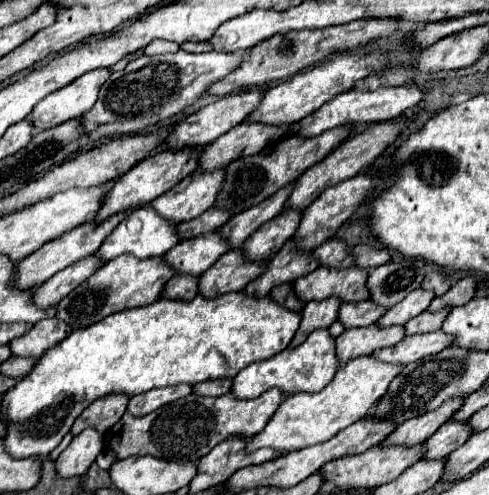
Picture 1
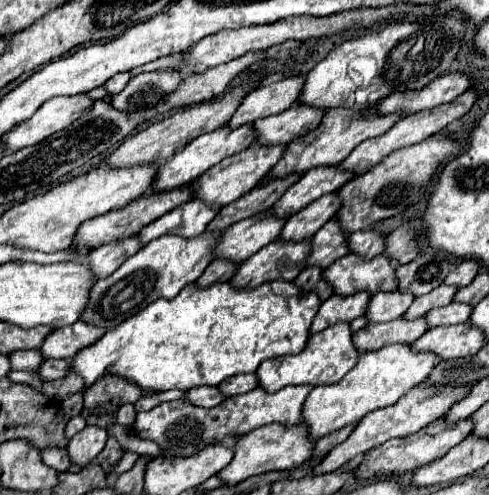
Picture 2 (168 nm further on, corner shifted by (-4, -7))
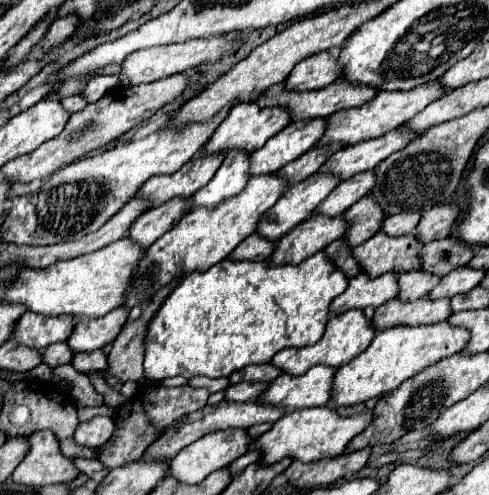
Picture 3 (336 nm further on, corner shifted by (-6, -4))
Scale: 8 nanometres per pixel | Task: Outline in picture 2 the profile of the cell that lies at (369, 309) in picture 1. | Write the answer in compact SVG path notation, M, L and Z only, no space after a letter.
M398 291L376 293L370 297L364 317L368 319L368 323L394 321L394 319L402 317L402 313L410 307L412 301L414 301L414 297L410 293L398 293Z

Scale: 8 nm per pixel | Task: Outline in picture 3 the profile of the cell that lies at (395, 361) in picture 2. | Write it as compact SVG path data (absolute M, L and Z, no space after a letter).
M448 320L436 324L422 326L394 326L388 330L380 330L372 344L350 360L348 366L342 366L334 376L332 402L336 406L352 406L366 402L374 396L388 394L398 388L410 376L422 372L424 368L436 364L438 360L462 352L470 340L470 332L460 326L450 326Z

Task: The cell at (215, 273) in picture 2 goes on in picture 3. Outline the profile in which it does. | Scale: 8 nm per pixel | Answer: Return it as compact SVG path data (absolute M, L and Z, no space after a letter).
M254 232L254 234L250 234L244 242L240 242L238 248L236 248L228 258L232 258L232 260L254 260L254 262L266 260L266 258L270 258L270 254L274 252L276 244L278 244L278 242L268 240L268 238L264 238L264 236L258 236L258 234Z

